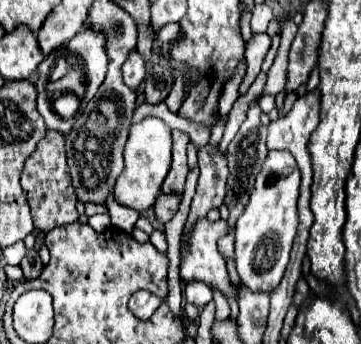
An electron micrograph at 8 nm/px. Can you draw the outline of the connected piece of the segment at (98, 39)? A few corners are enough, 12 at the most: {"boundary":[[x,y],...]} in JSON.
{"boundary":[[84,30],[66,50],[84,62],[88,102],[106,76],[104,34]]}

